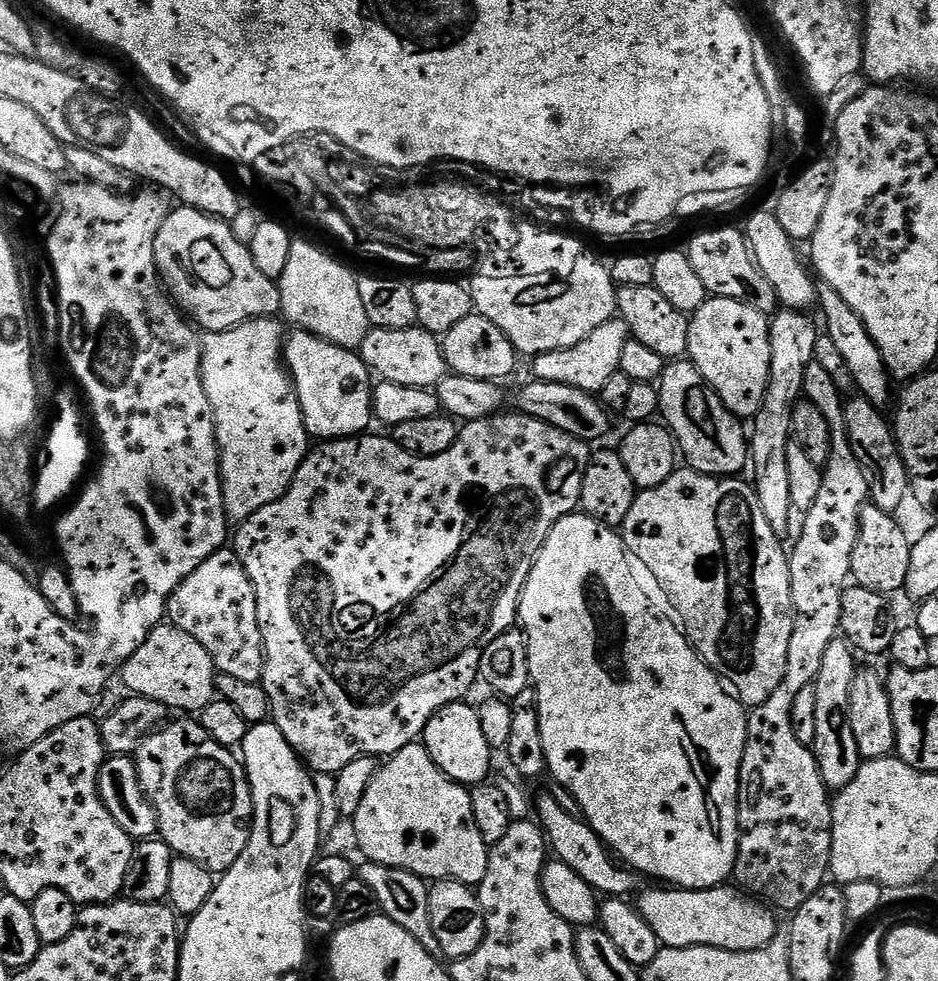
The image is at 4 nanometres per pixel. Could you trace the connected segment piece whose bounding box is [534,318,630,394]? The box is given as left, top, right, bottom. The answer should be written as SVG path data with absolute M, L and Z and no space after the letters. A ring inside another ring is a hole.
M613 318L602 322L594 334L582 338L578 346L570 346L566 350L554 350L535 357L535 379L549 380L550 382L562 382L570 386L578 386L587 392L600 394L610 378L620 371L622 362L622 349L630 338L626 322L619 318Z

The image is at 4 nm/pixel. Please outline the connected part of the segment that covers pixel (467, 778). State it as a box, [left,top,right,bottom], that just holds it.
[422,702,494,786]

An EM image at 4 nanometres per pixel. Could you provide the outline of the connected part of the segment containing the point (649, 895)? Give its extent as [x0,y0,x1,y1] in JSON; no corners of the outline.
[636,884,778,952]

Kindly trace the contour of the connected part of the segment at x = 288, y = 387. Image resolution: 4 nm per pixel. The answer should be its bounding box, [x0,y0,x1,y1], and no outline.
[200,316,310,526]

